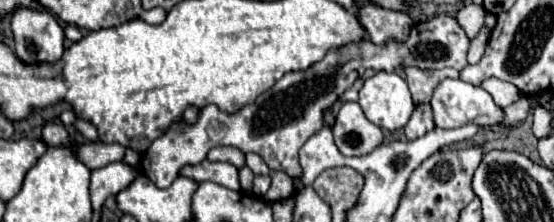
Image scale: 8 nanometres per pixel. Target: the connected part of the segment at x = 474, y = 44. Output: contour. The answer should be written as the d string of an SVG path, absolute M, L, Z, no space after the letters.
M483 26L483 28L479 30L479 34L477 34L477 36L471 40L469 54L467 54L469 64L477 64L477 62L481 60L483 52L485 52L485 46L487 46L487 42L489 42L489 34L491 34L491 30L489 30L487 26Z

